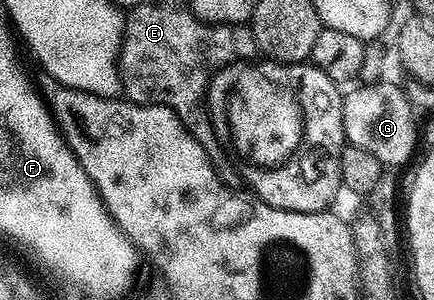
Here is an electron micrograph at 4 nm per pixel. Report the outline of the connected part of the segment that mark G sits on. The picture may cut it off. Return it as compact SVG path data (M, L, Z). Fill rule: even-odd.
M387 79L346 90L343 98L343 136L346 144L369 151L384 167L403 165L415 153L415 113L411 101Z

